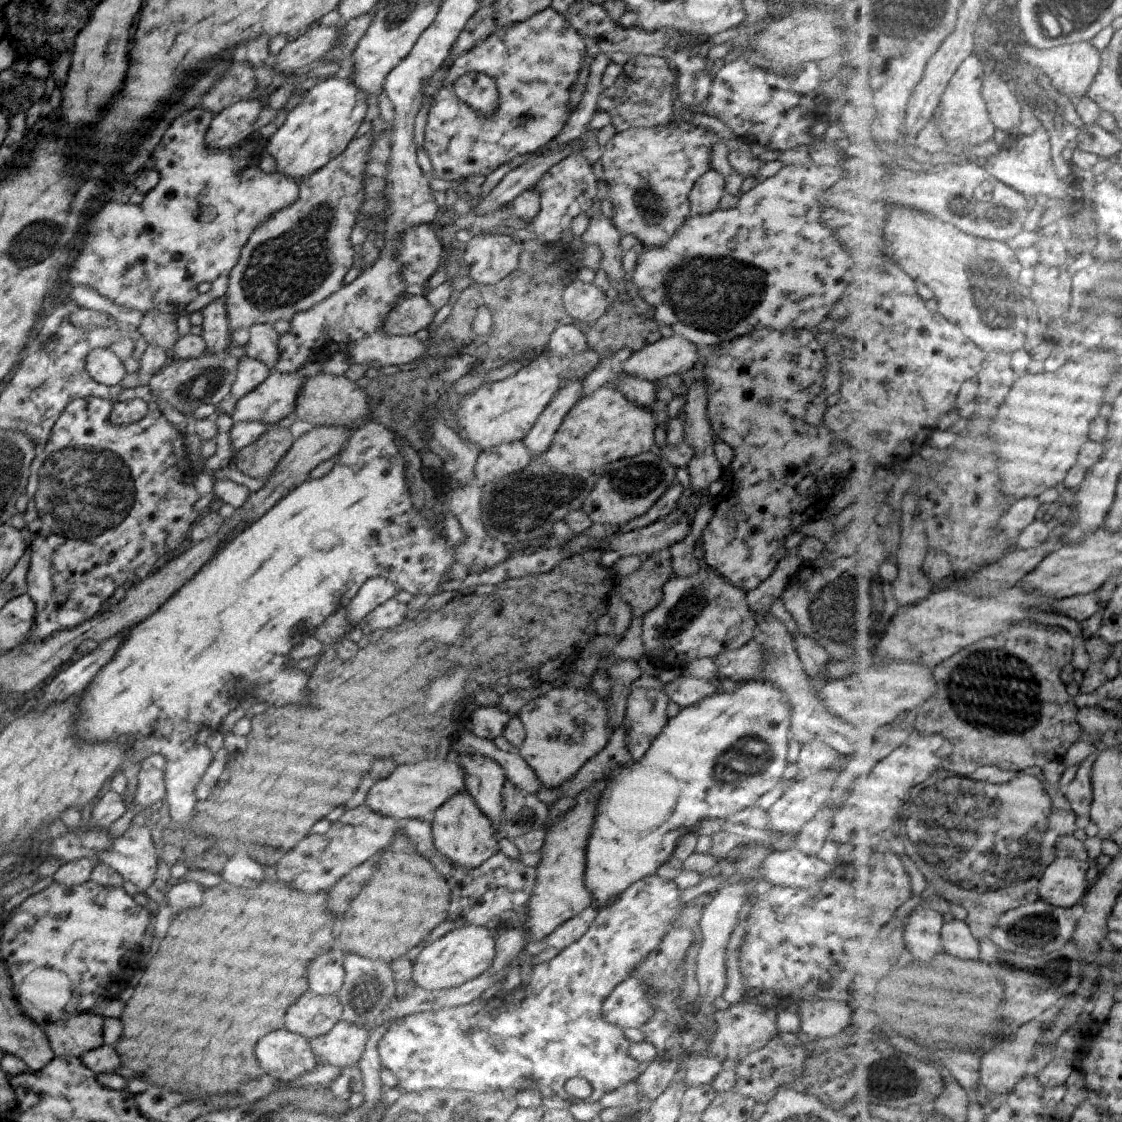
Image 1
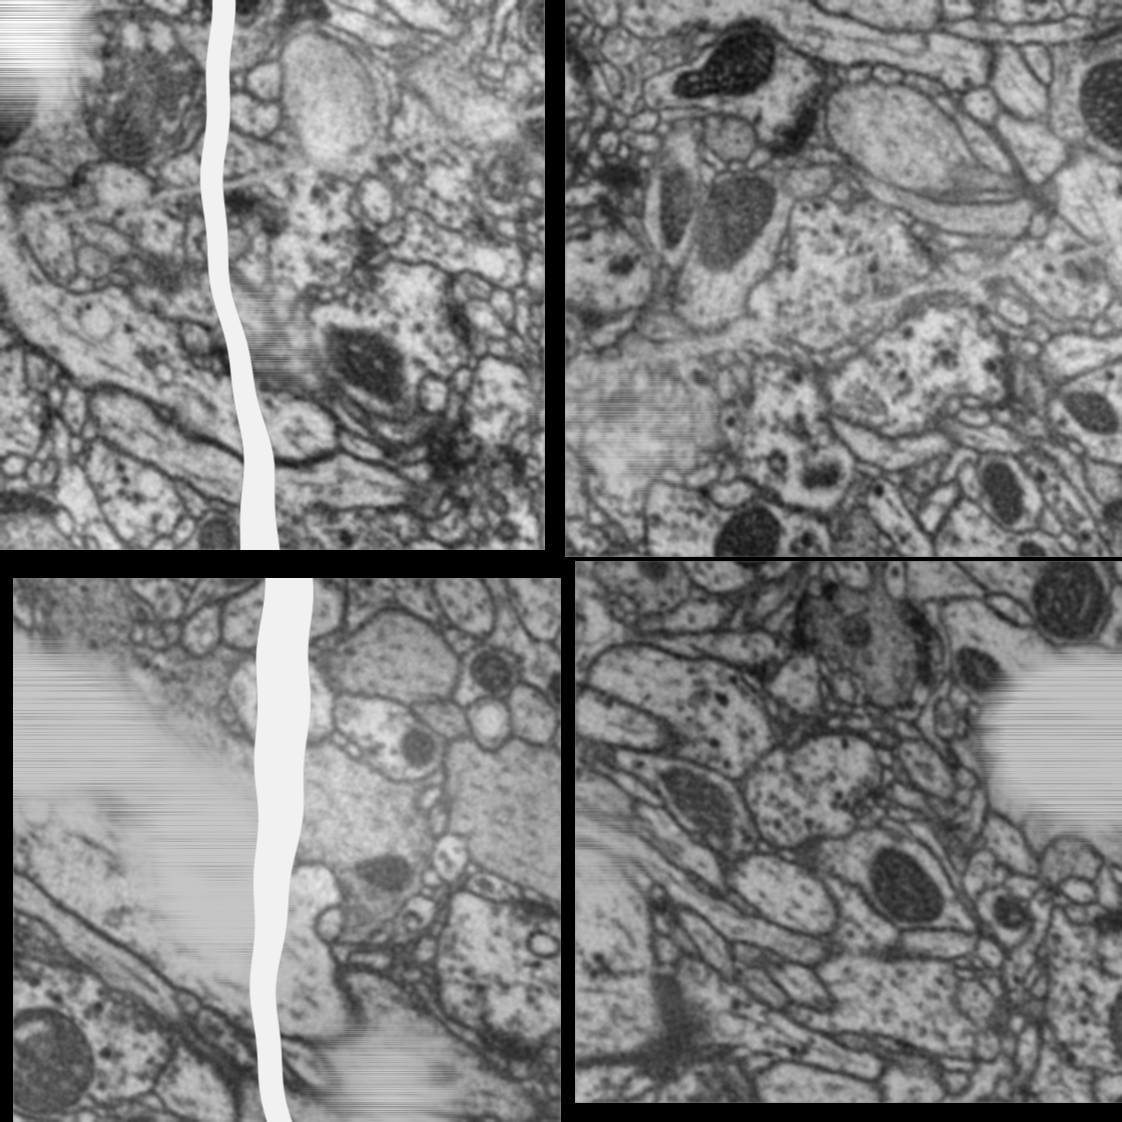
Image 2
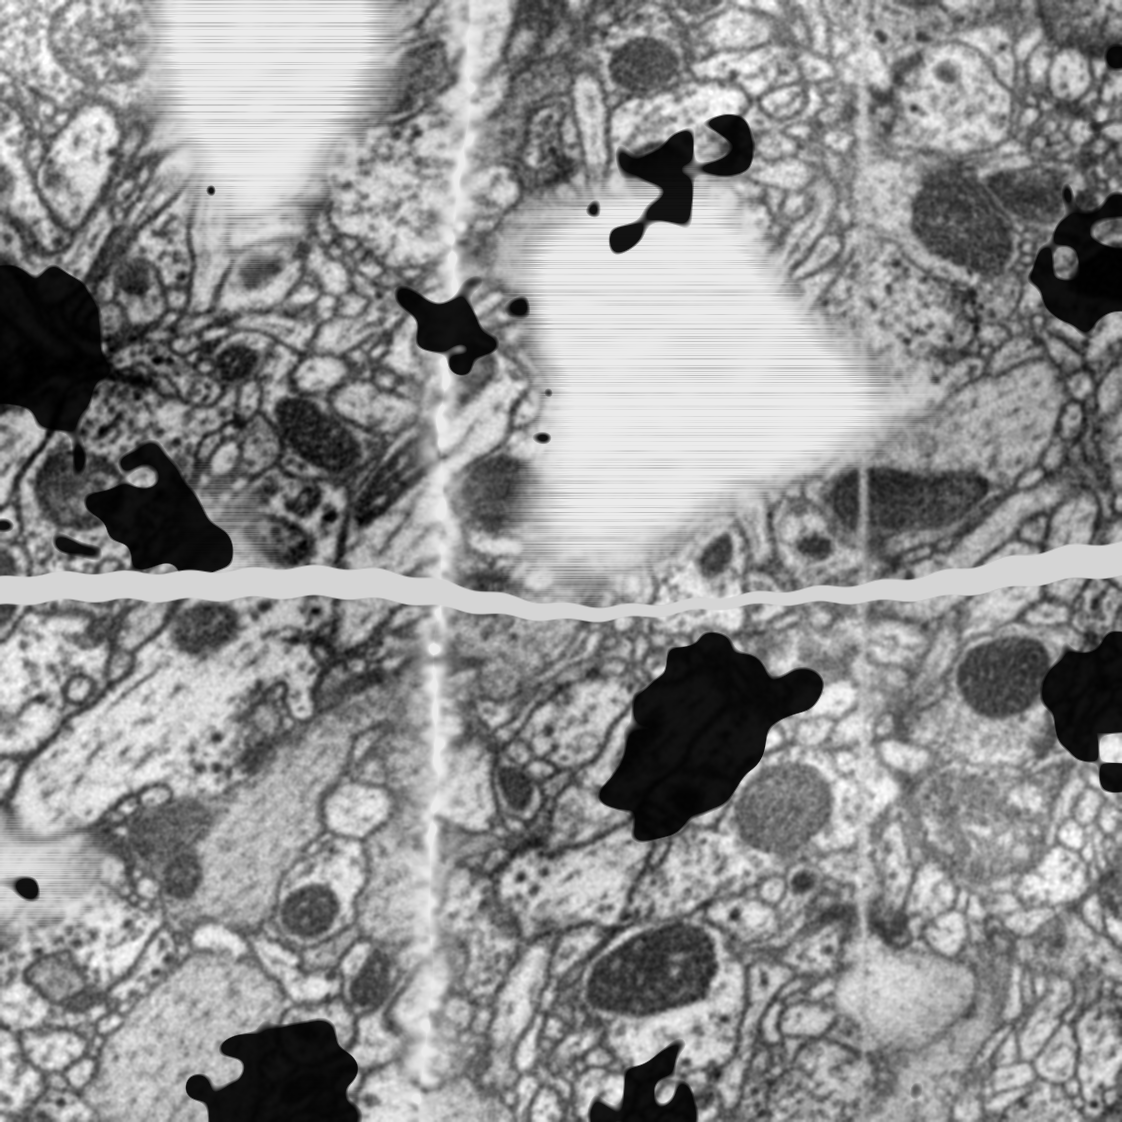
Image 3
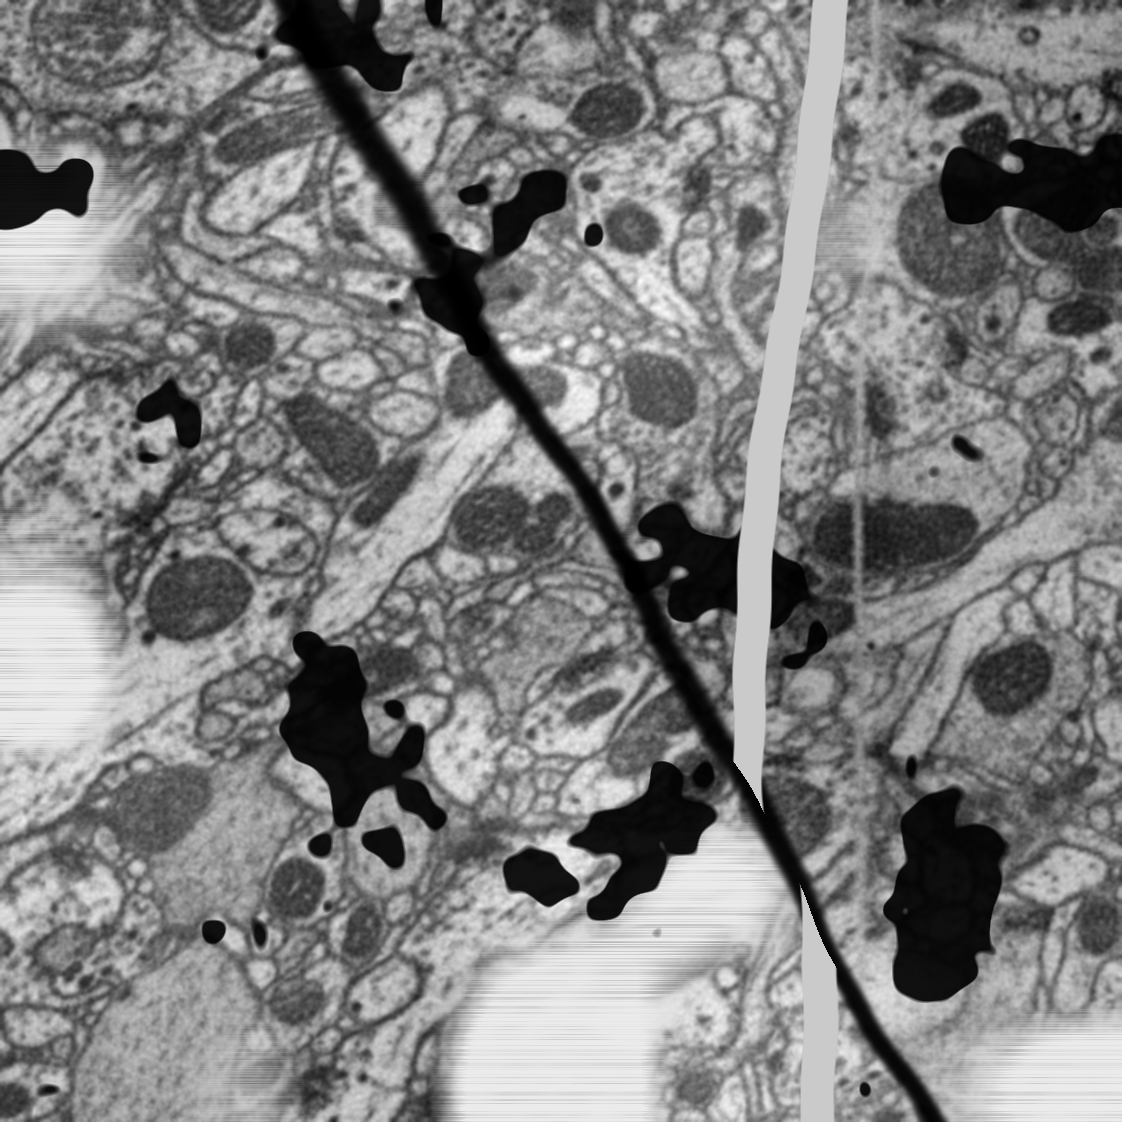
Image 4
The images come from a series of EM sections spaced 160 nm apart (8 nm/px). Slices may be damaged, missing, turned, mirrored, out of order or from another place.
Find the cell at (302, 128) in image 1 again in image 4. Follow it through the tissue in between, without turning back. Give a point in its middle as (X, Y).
(259, 191)

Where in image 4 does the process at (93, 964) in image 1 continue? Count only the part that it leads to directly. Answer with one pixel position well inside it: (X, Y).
(79, 891)

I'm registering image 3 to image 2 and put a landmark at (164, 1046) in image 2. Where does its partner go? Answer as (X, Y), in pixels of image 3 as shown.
(68, 637)

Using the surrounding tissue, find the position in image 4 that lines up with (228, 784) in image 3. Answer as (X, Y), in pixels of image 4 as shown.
(216, 757)

